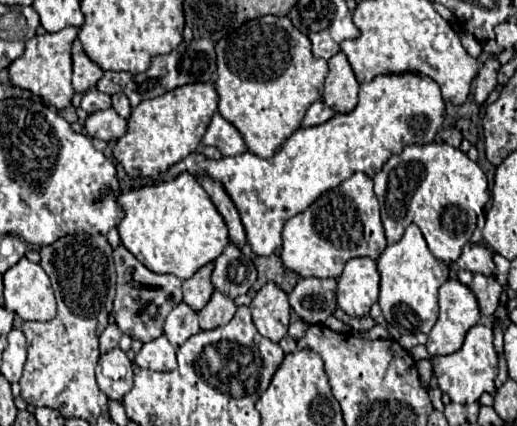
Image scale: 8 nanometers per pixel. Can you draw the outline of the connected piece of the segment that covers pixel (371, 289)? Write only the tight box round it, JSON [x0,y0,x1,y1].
[338,259,380,317]

